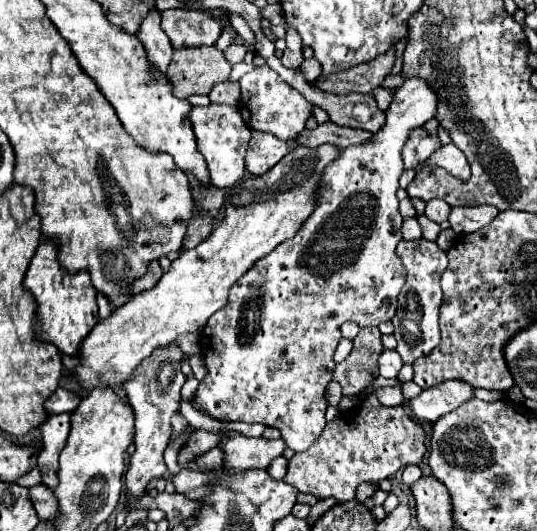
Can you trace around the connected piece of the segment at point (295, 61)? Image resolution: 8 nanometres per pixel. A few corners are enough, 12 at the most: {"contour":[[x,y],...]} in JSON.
{"contour":[[282,22],[286,28],[286,50],[282,64],[298,68],[302,64],[300,34]]}

